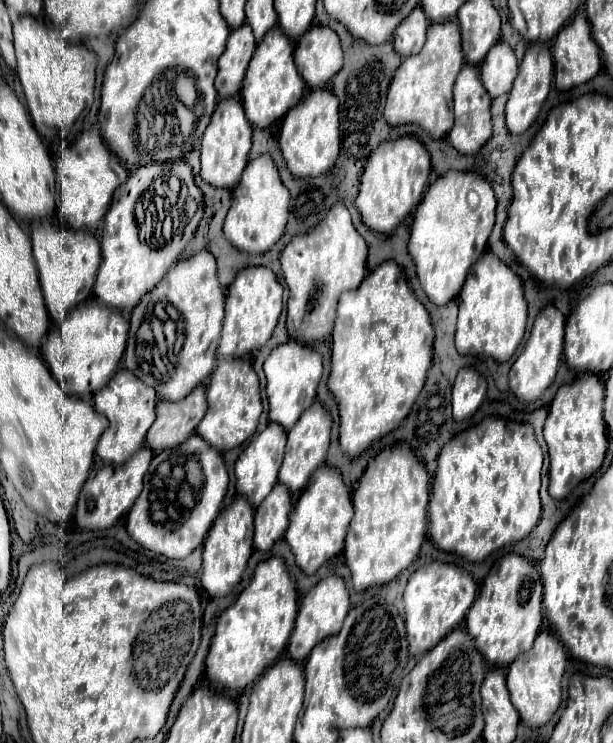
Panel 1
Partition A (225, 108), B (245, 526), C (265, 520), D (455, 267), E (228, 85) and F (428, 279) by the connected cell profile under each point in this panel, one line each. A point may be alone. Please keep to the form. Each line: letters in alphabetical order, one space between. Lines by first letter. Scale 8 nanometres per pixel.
A
B
C
D F
E

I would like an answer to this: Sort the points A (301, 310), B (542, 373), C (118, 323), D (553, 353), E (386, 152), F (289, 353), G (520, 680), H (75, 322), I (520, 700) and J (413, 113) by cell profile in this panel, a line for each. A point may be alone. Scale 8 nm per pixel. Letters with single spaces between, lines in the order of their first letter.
A
B D
C H
E
F
G I
J

